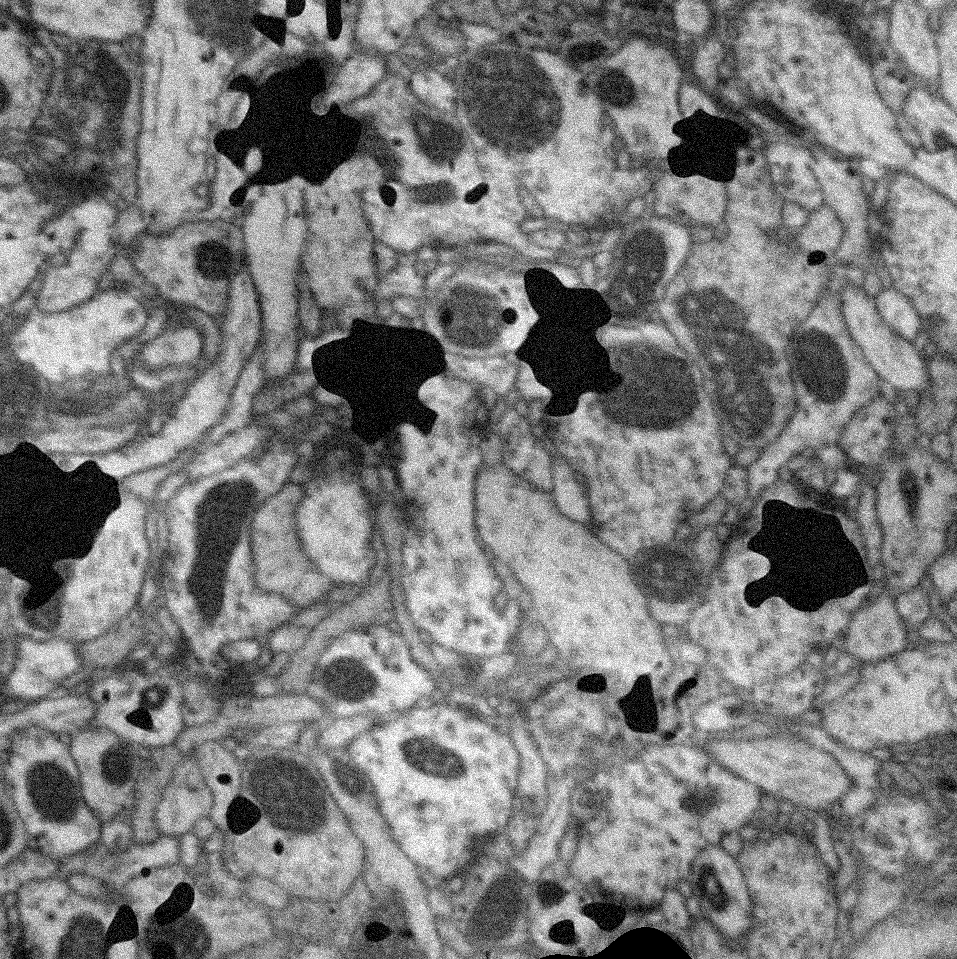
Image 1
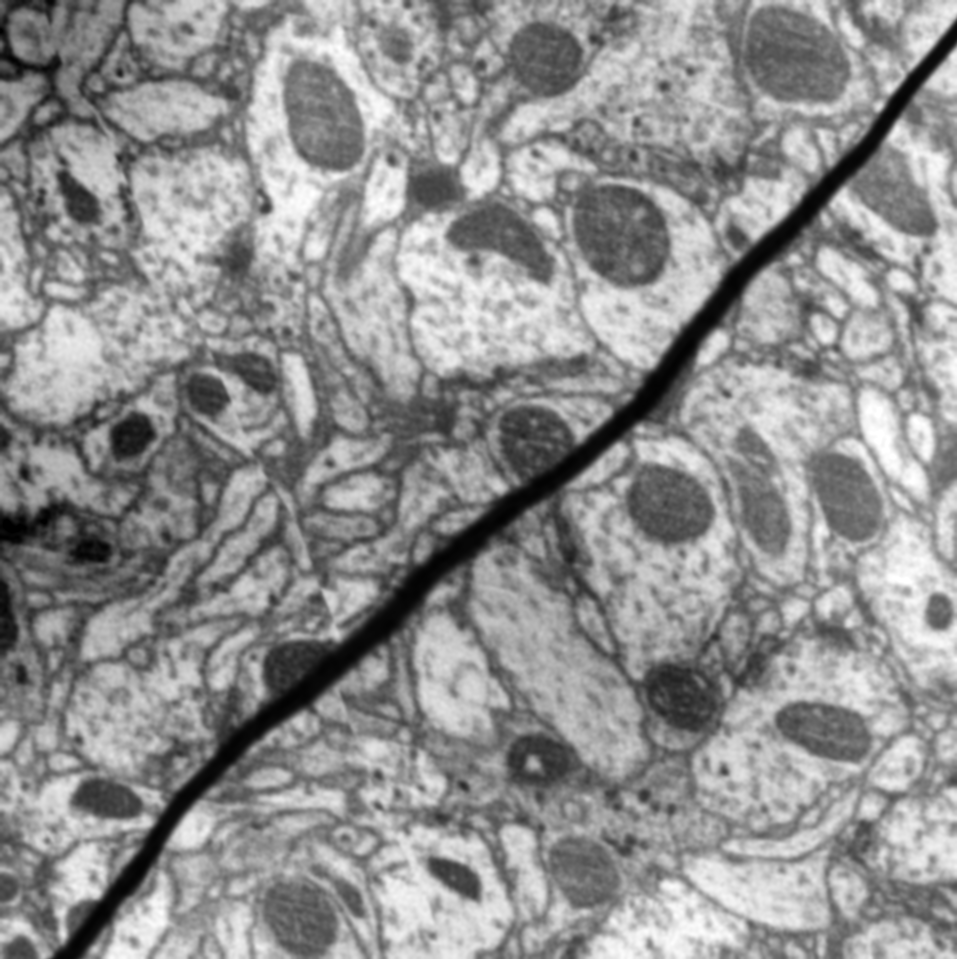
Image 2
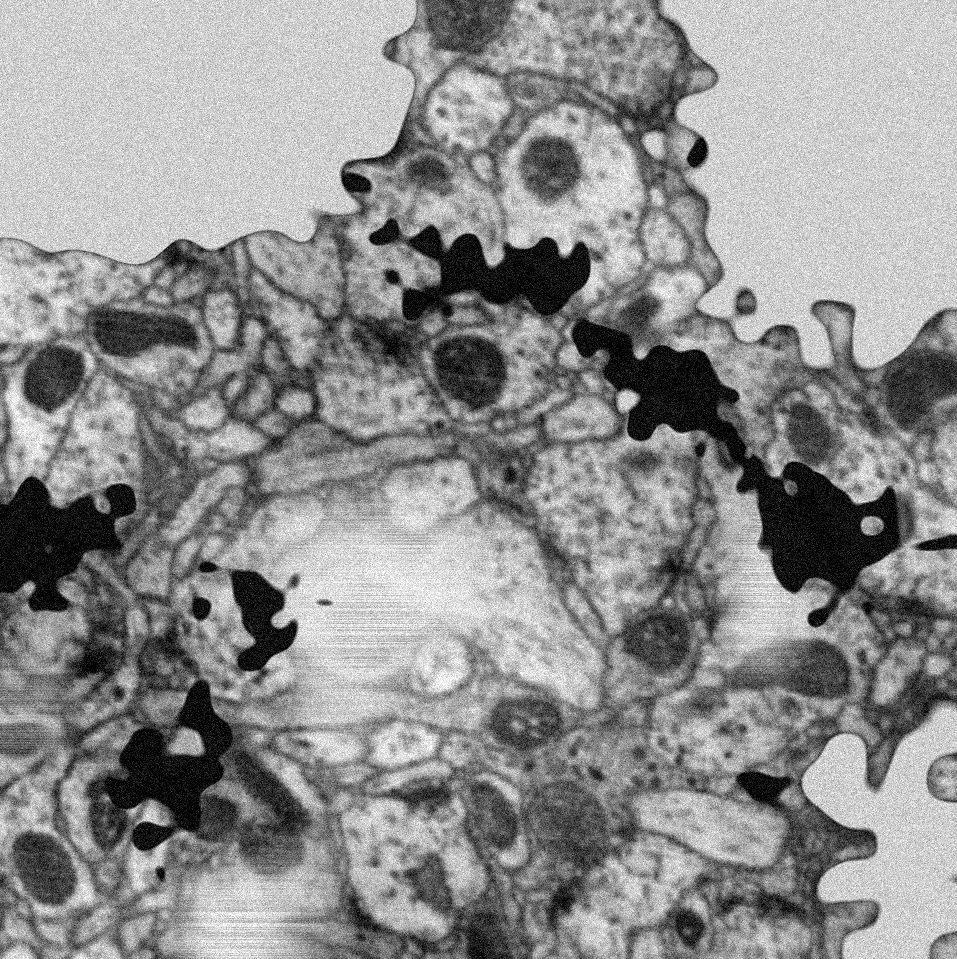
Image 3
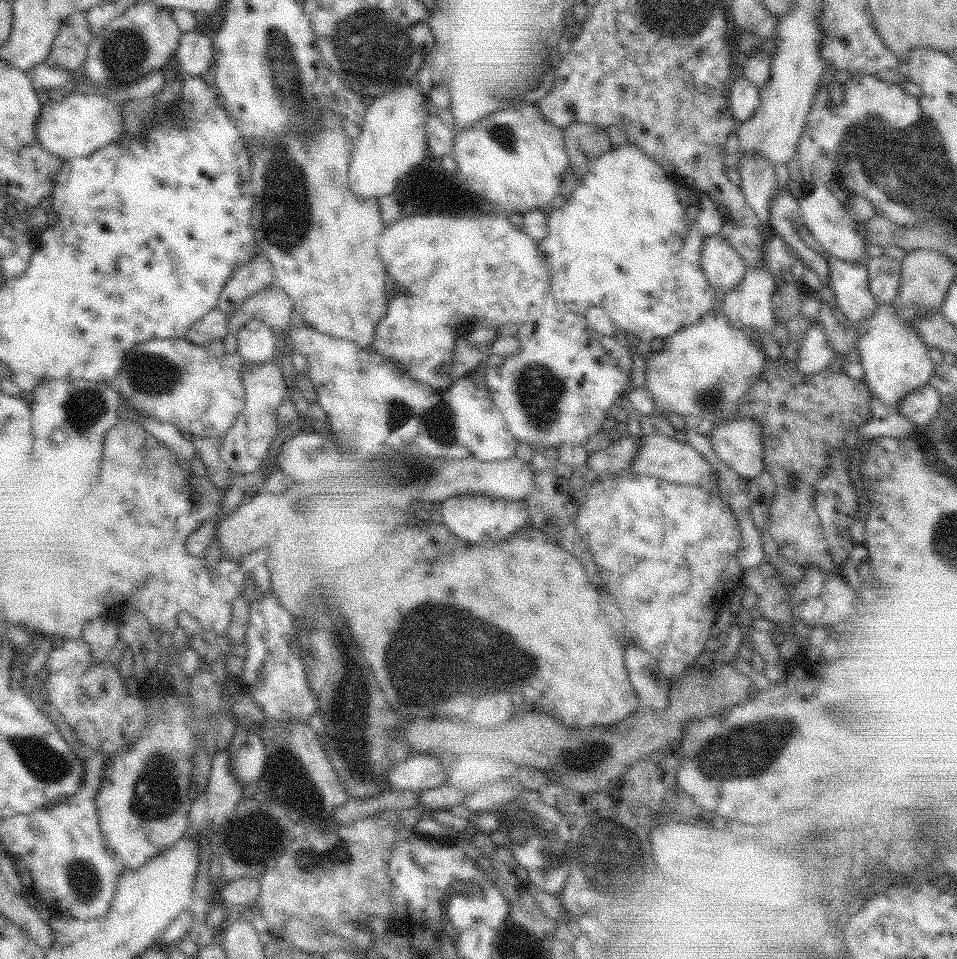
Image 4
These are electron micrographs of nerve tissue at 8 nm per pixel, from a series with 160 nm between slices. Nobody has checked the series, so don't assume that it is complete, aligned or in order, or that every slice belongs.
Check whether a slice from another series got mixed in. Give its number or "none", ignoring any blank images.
none

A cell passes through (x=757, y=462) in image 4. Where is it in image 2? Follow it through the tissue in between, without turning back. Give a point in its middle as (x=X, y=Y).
(x=657, y=551)

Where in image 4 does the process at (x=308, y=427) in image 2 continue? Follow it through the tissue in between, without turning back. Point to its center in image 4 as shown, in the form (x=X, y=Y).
(x=256, y=343)

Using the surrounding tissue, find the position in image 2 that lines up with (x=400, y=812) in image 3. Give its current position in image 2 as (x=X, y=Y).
(x=416, y=847)

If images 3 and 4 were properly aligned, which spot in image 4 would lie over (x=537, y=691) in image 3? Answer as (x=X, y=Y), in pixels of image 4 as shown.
(x=586, y=727)

